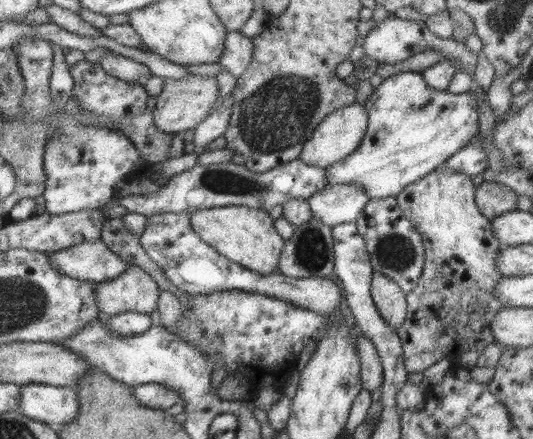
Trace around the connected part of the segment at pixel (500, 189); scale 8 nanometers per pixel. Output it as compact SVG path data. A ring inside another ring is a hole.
M493 180L481 182L475 191L475 206L483 217L492 220L495 216L516 209L517 194L505 184Z

